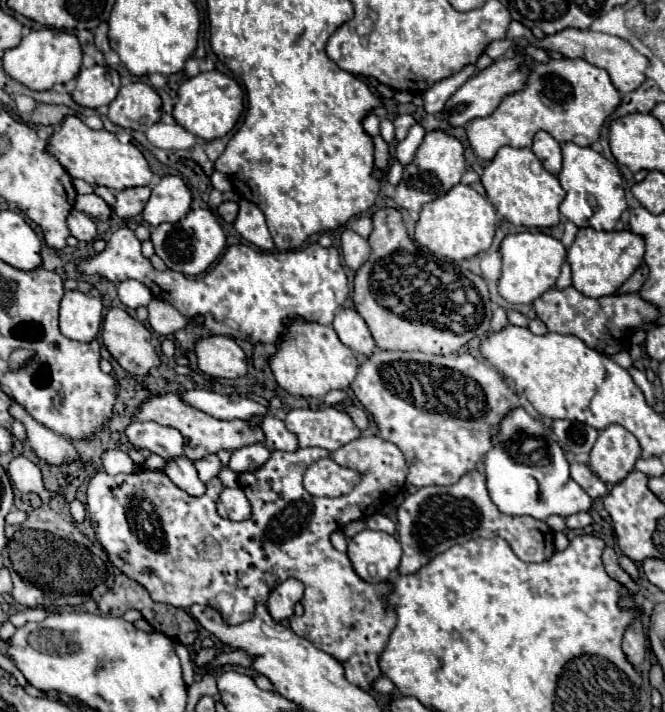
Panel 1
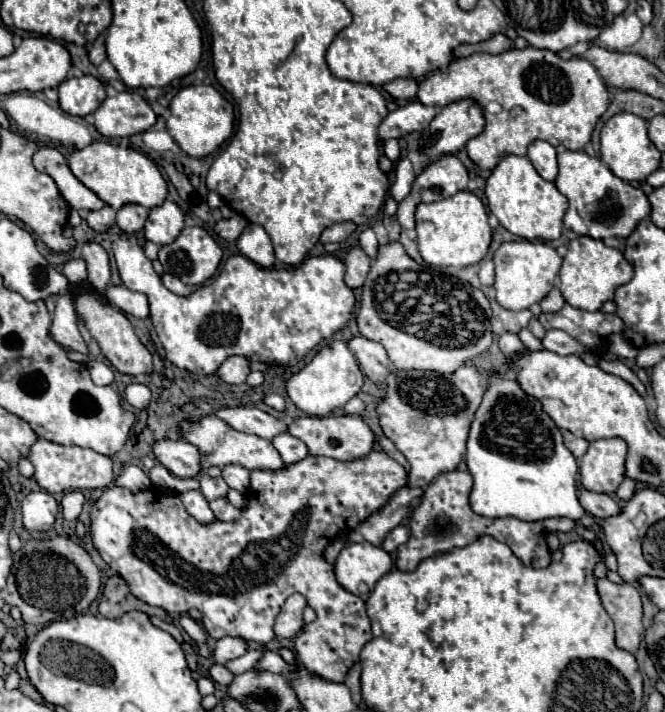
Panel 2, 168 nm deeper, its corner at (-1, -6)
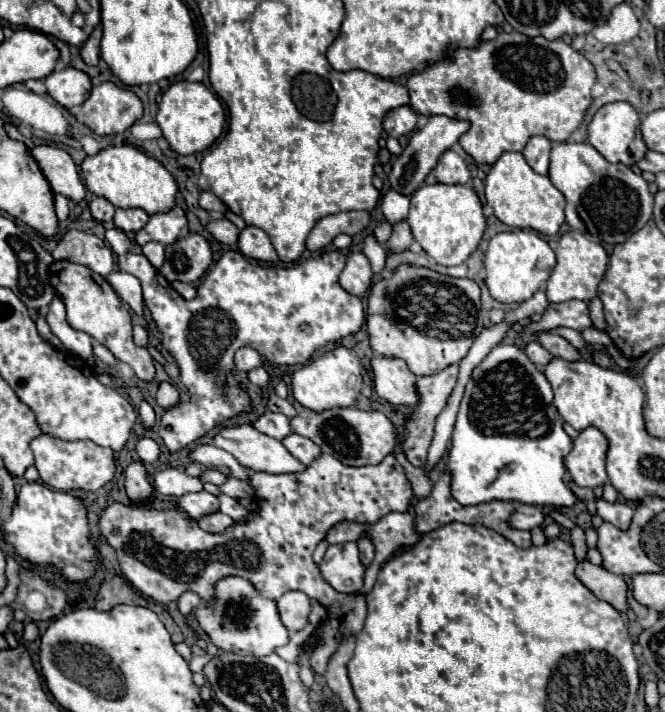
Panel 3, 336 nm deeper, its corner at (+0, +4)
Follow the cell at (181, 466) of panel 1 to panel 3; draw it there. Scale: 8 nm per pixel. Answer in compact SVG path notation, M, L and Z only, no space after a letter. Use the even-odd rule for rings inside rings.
M212 513L212 515L208 515L208 517L202 517L200 521L198 521L198 527L200 529L204 529L204 531L208 531L208 533L224 533L226 529L230 529L230 527L234 527L236 523L230 519L230 517L226 517L224 513Z

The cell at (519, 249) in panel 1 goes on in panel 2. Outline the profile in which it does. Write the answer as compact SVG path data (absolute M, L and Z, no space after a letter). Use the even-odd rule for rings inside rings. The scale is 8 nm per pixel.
M513 241L503 243L495 255L495 291L497 303L511 311L529 309L533 303L539 303L555 285L555 277L561 267L561 257L551 245L541 241Z

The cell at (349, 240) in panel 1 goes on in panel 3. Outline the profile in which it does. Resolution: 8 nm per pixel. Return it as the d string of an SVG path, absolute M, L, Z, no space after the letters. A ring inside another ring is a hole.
M352 253L340 275L340 285L344 291L356 297L364 297L372 285L372 269L364 253Z

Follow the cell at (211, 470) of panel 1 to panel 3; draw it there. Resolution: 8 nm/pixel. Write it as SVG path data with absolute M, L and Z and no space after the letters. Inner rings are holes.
M218 495L218 499L220 499L220 511L224 513L224 515L228 515L228 517L232 517L234 521L238 521L238 523L246 523L248 521L248 511L236 501L236 499L232 499L232 497L228 497L228 495Z

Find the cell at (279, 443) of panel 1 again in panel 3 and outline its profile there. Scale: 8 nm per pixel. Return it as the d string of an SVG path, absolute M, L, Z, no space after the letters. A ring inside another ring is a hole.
M292 433L292 435L288 435L284 441L284 447L298 459L298 461L302 461L304 465L310 465L316 457L320 457L320 447L318 445L314 445L312 441L308 441L306 437L300 437L300 435L296 435L296 433Z

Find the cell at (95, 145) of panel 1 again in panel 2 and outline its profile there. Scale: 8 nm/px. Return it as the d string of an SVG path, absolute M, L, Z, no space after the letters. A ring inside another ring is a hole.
M93 141L85 149L75 149L67 163L71 173L113 209L119 209L127 203L139 203L147 209L153 209L167 197L167 183L157 165L131 147L123 149L109 141Z

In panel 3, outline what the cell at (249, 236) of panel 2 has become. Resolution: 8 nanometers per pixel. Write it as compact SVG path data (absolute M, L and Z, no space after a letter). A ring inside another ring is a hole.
M246 227L240 233L238 249L248 259L266 261L266 263L278 263L278 255L276 255L276 251L274 251L268 235L262 229L258 229L258 227Z

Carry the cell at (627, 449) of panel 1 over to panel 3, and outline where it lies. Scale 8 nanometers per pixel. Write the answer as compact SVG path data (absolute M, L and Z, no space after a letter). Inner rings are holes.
M596 427L580 431L572 441L572 451L564 457L576 485L594 489L606 483L606 449L608 441Z

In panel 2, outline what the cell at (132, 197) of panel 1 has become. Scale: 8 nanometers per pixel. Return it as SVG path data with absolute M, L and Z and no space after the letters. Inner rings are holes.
M129 203L129 205L123 205L123 207L117 211L117 225L119 225L125 233L137 233L139 229L143 229L143 223L145 223L147 215L149 215L149 209L147 209L147 207Z

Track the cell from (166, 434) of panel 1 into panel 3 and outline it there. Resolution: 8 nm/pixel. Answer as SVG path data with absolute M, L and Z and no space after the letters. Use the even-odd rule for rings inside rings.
M200 445L196 451L190 453L190 457L198 463L202 463L204 467L208 469L214 469L214 471L220 471L224 473L226 477L232 477L232 479L240 479L240 481L250 481L250 475L252 475L252 469L240 465L230 453L214 447L214 445Z

